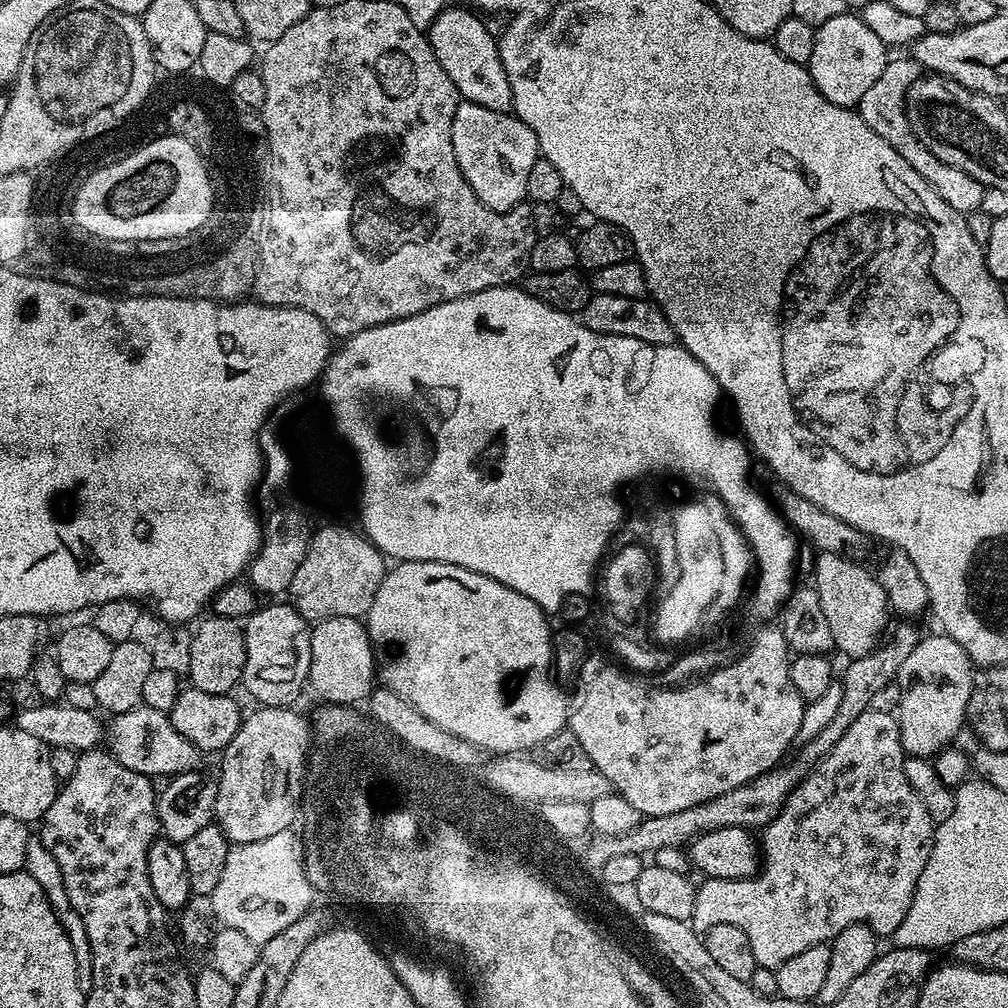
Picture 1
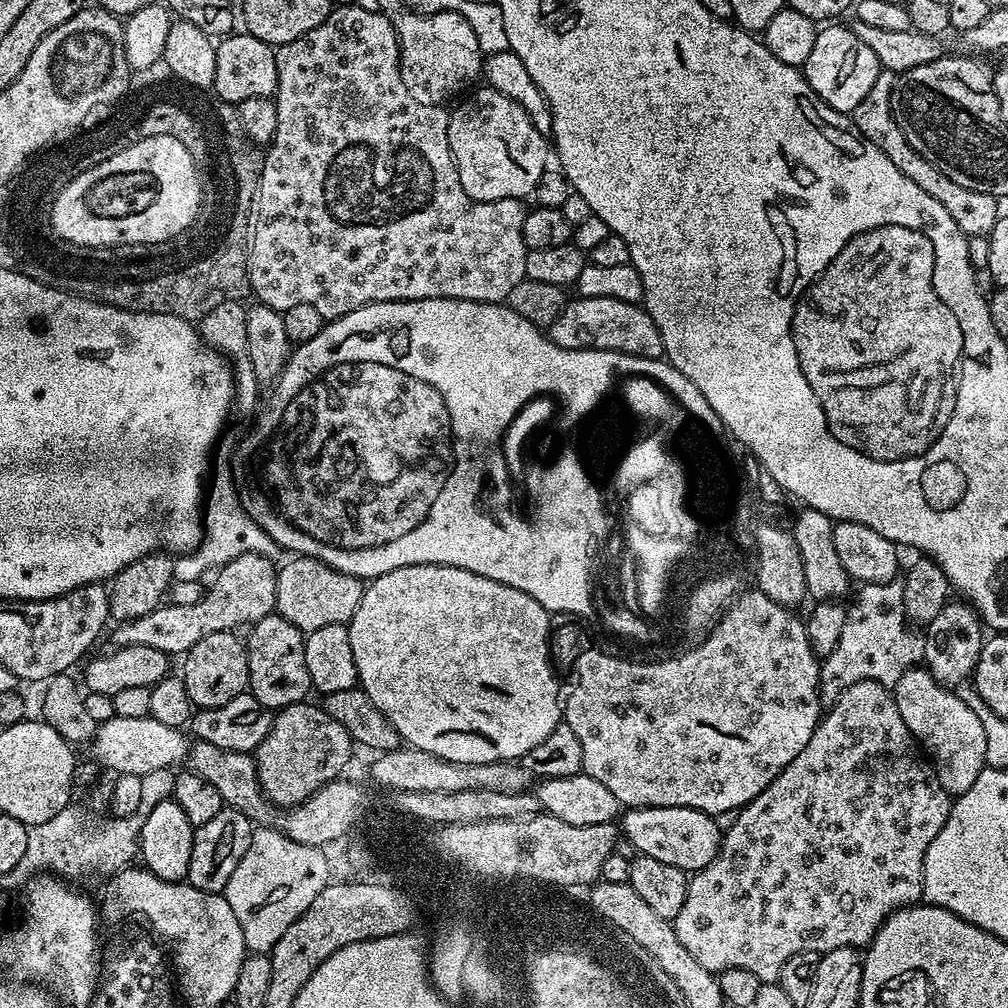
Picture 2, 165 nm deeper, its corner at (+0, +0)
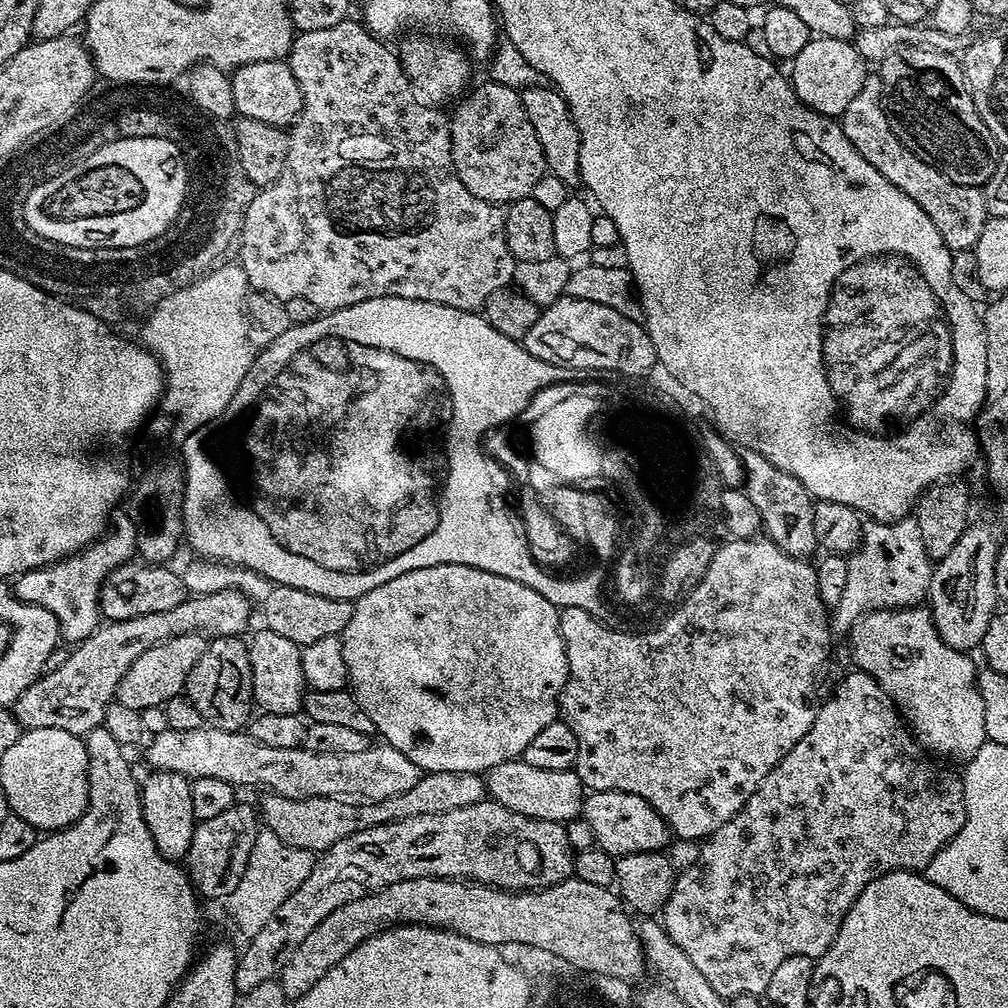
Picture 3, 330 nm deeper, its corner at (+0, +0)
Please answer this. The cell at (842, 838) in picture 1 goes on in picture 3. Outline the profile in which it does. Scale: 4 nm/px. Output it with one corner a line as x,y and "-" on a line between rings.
852,670
837,686
836,693
825,704
823,701
817,707
814,726
806,730
802,742
798,742
794,750
790,750
790,754
786,754
786,758
782,758
778,766
774,766
774,770
766,774
760,789
750,797
744,809
703,841
698,862
677,875
676,884
672,887
672,897
664,903
664,929
668,931
670,938
674,938
674,942
678,942
678,946
682,946
682,950
686,950
686,958
690,958
690,962
694,962
694,966
702,970
706,982
710,982
710,986
714,986
720,996
731,998
750,994
763,997
770,986
770,977
774,975
774,970
781,962
786,962
786,958
823,957
835,945
846,914
855,906
856,899
860,897
862,890
866,890
866,886
870,886
870,882
874,882
879,876
885,876
887,872
920,872
930,862
930,858
934,858
934,854
942,850
942,846
946,846
956,837
958,830
962,830
966,822
964,781
957,773
955,776
954,773
939,768
935,759
928,759
932,758
910,731
896,703
889,698
886,690
882,690
882,686
878,686
873,676

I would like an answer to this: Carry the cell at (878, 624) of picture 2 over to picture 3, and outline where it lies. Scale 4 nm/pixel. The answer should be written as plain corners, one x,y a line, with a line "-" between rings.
914,518
894,520
890,524
865,523
860,547
848,556
846,586
842,586
838,606
831,609
831,627
837,633
847,633
868,612
923,605
930,590
933,567

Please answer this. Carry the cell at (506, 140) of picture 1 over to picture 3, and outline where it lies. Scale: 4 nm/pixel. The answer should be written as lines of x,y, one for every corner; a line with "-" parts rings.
488,80
473,90
471,89
456,104
459,105
449,119
452,161
459,180
470,194
482,198
483,201
504,206
531,195
534,186
546,174
544,151
533,126
530,125
528,112
521,102
520,92
517,89

